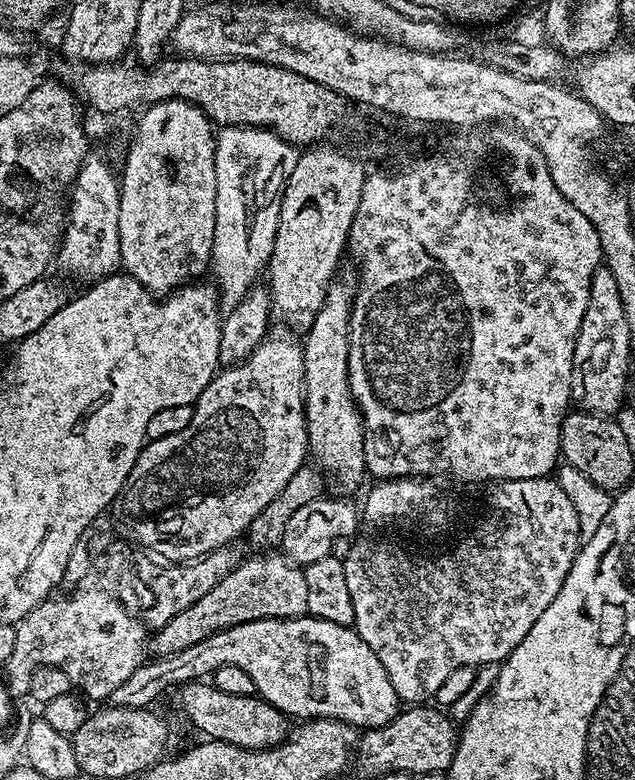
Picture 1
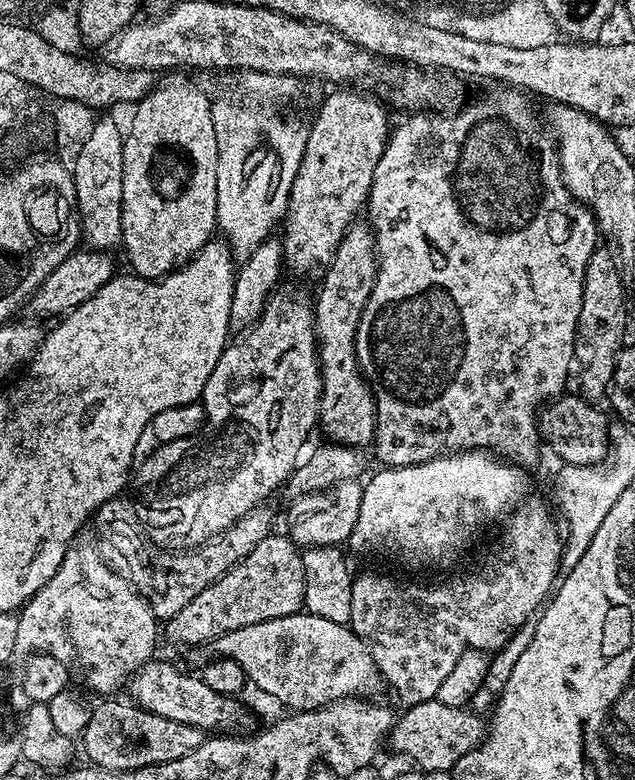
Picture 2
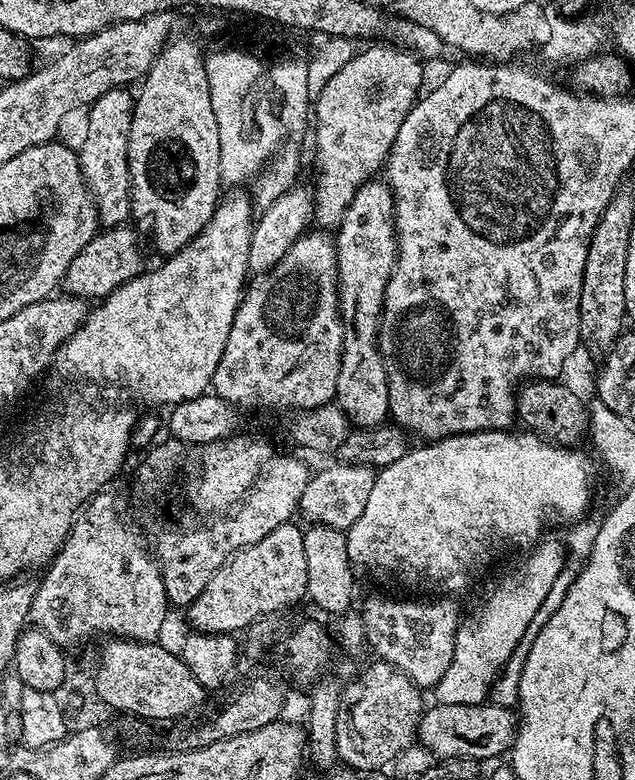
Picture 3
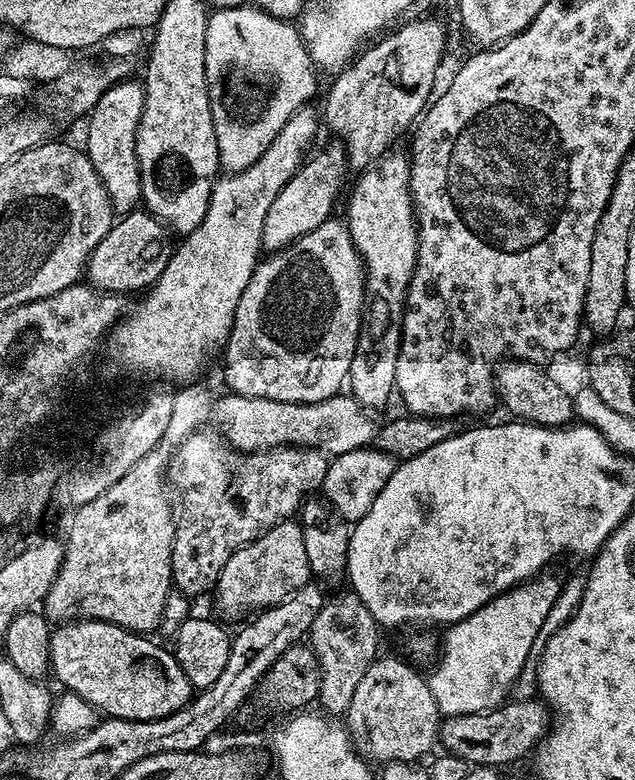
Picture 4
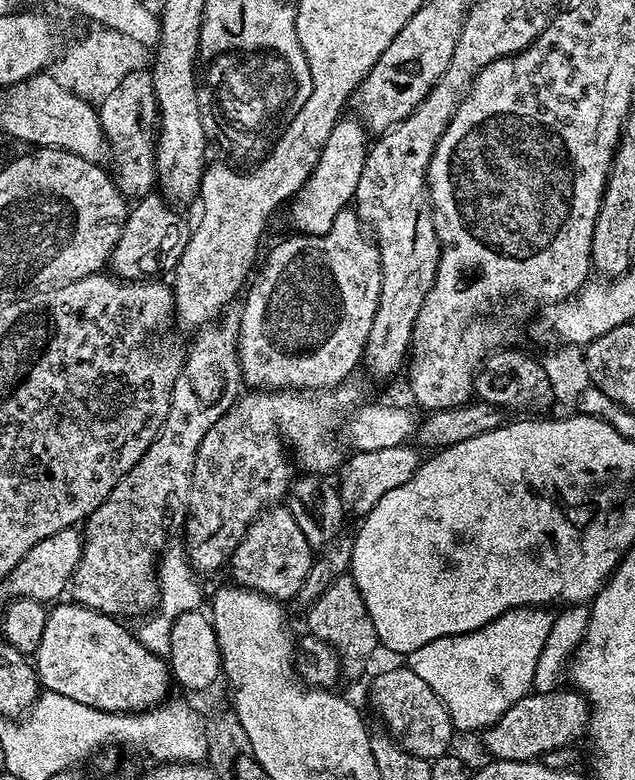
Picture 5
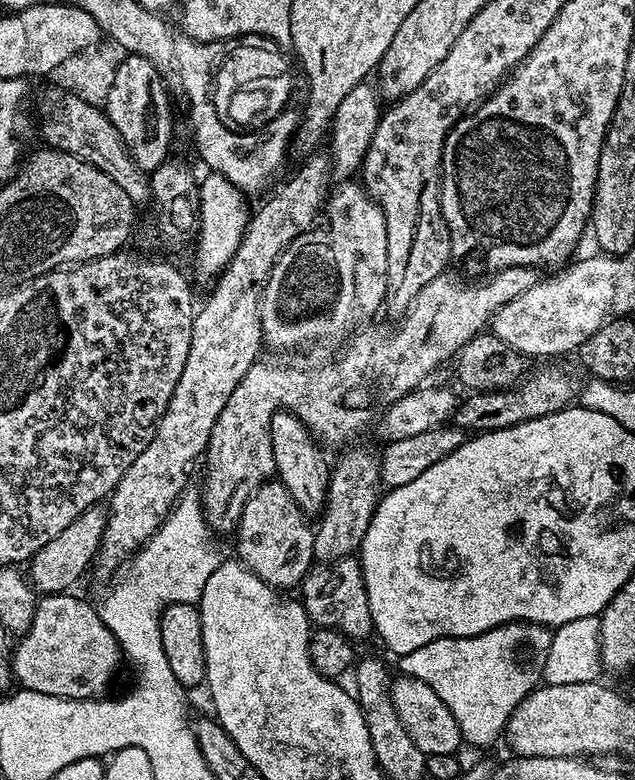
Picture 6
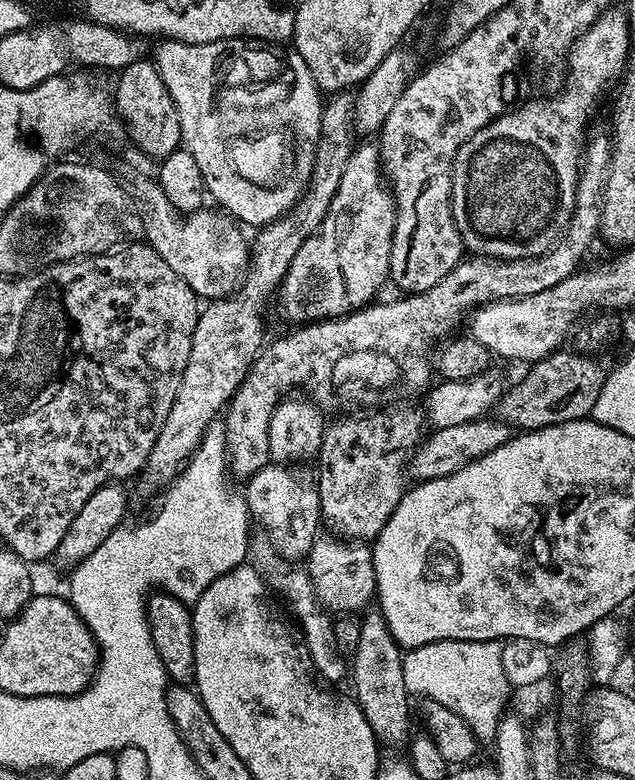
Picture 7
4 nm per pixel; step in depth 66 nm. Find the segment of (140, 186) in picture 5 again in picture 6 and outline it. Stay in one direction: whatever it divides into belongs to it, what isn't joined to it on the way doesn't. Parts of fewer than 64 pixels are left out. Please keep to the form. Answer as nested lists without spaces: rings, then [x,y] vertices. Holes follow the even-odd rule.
[[[128,54],[117,68],[108,99],[102,105],[114,130],[118,130],[124,139],[128,153],[145,174],[155,172],[170,156],[168,147],[172,144],[172,108],[168,105],[168,92],[164,87],[166,81],[163,75],[149,60]]]

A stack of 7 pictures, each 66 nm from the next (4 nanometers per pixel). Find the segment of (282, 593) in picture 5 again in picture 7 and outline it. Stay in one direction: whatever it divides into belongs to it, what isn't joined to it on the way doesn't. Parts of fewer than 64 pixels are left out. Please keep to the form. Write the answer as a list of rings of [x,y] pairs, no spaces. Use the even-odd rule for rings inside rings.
[[[270,462],[262,470],[247,479],[244,497],[249,517],[264,528],[273,546],[282,550],[290,562],[298,562],[307,557],[313,542],[319,535],[322,521],[320,491],[317,490],[315,475],[304,472],[300,466],[288,469],[280,462]]]

